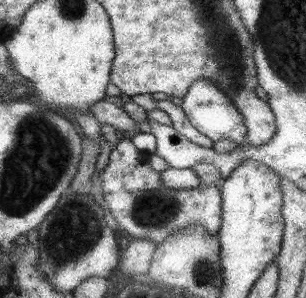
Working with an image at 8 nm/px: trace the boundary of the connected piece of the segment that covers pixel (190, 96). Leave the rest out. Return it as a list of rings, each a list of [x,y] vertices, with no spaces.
[[[202,77],[196,79],[182,97],[181,108],[191,127],[212,140],[212,143],[220,139],[230,139],[236,144],[236,148],[250,149],[246,144],[246,129],[242,115],[236,111],[236,107],[230,103],[230,99],[216,87],[216,83],[202,79]]]

